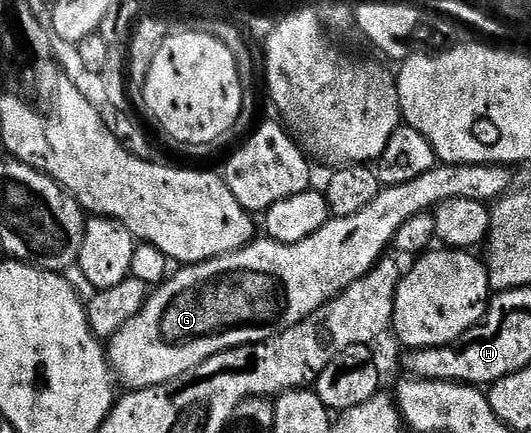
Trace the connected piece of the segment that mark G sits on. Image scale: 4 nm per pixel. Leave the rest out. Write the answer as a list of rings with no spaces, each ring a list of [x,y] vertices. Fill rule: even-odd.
[[[438,163],[436,168],[427,170],[427,174],[419,174],[419,178],[403,182],[403,186],[382,187],[381,193],[370,204],[363,206],[359,214],[333,216],[322,228],[315,230],[311,238],[303,238],[303,242],[284,244],[278,240],[257,238],[231,254],[216,256],[202,264],[178,267],[165,283],[156,285],[146,295],[139,314],[135,314],[123,330],[108,340],[109,366],[116,379],[126,384],[126,389],[136,390],[171,382],[220,352],[244,344],[264,344],[283,330],[315,314],[315,310],[319,310],[328,300],[334,300],[351,281],[367,275],[386,255],[395,238],[395,230],[399,230],[407,218],[430,211],[451,198],[471,198],[471,202],[480,204],[498,200],[510,191],[514,183],[509,172],[512,171],[503,164]]]

